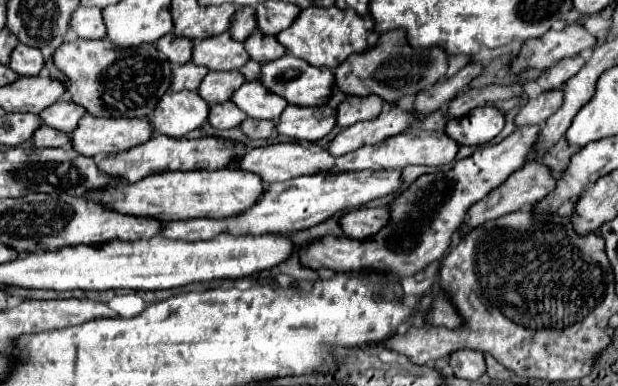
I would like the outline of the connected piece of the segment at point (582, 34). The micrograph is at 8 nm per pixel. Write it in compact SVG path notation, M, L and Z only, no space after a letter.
M570 24L564 30L550 30L542 38L524 40L518 56L510 62L510 74L518 76L528 68L546 70L562 58L578 56L582 50L594 46L594 36L580 24Z

